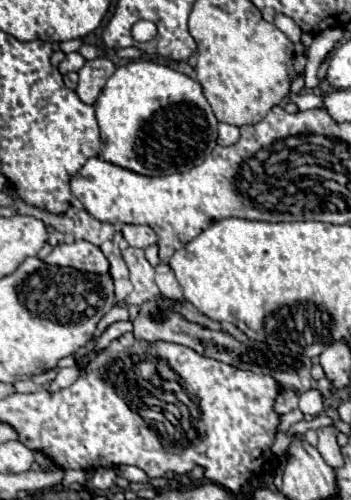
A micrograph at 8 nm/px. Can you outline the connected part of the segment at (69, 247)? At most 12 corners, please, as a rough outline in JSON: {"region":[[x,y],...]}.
{"region":[[88,241],[62,243],[44,261],[108,273],[104,253]]}

